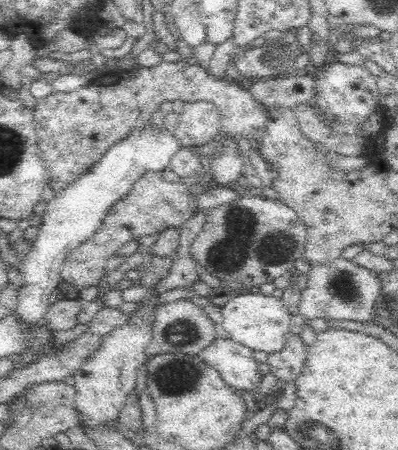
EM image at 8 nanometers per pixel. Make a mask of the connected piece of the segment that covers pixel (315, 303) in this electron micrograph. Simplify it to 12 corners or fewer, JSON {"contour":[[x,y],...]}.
{"contour":[[345,258],[310,268],[296,319],[372,324],[379,274]]}

